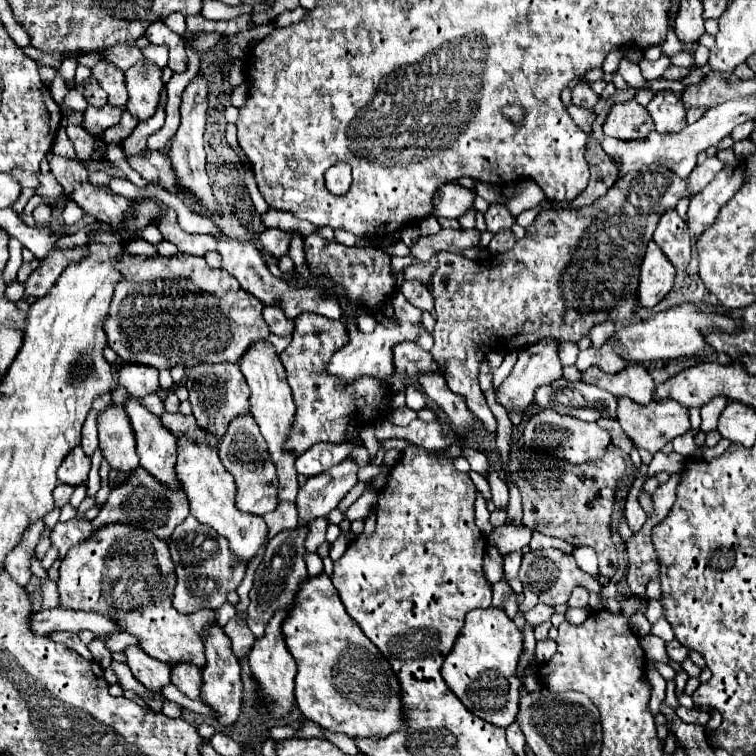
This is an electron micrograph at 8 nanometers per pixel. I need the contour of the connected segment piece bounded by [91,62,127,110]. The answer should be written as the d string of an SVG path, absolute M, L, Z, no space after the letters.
M97 62L91 68L91 72L93 72L93 78L101 84L101 88L109 94L109 104L125 110L127 90L123 84L123 72L111 62Z

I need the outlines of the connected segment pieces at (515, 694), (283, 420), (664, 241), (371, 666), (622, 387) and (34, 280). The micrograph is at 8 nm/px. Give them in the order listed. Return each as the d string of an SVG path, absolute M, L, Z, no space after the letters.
M503 608L471 610L465 618L465 626L457 636L457 642L443 662L441 674L449 690L467 706L469 712L507 728L515 722L519 710L519 686L517 658L523 650L523 634Z
M253 342L253 346L249 346L249 350L241 356L241 362L237 364L241 374L245 376L249 388L251 388L251 414L257 420L261 434L269 446L269 454L271 460L277 468L277 476L279 476L279 500L289 500L295 502L297 498L297 470L295 470L295 456L293 454L285 454L283 452L283 444L285 438L291 430L293 418L295 418L295 404L293 404L293 394L291 388L287 384L287 376L285 376L285 368L273 348L271 342Z
M667 210L661 216L659 226L653 234L653 240L677 270L683 270L689 266L691 262L689 228L675 210Z
M323 572L317 576L309 576L301 582L295 602L283 620L283 638L287 650L297 662L297 678L295 678L295 698L299 710L305 714L307 720L313 720L325 730L347 734L349 738L385 738L391 732L405 726L405 716L401 712L401 688L397 676L393 674L389 662L381 656L377 646L363 634L363 630L353 622L347 614L343 602L331 578Z
M627 364L619 374L605 374L599 368L589 368L583 372L583 382L607 390L615 398L627 396L637 404L649 404L655 392L655 382L641 364Z
M75 246L69 250L59 250L59 248L51 250L51 254L27 278L25 292L35 298L45 296L53 288L57 278L63 274L65 266L69 266L69 262L81 262L81 258L85 258L85 246Z

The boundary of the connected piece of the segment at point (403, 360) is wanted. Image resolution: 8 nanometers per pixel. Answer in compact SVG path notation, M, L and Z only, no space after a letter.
M403 342L395 346L395 368L399 374L407 374L407 376L441 372L441 366L437 366L431 352L423 350L415 342Z

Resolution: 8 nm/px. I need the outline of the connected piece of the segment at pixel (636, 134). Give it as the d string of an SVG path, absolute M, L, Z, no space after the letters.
M635 101L613 106L603 124L603 132L617 140L641 140L653 130L653 120L646 107Z

